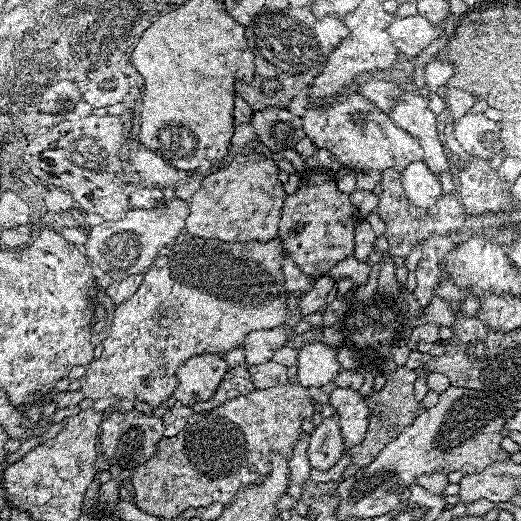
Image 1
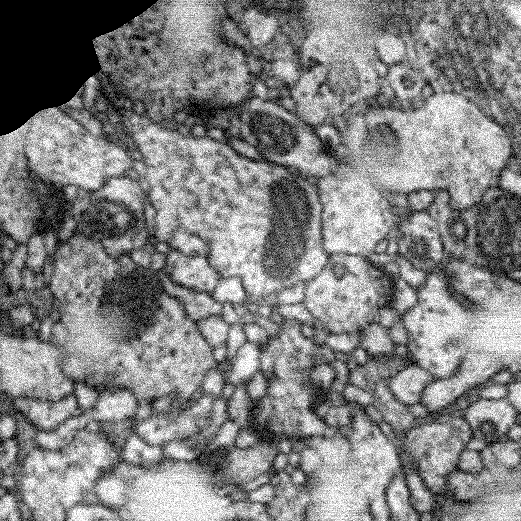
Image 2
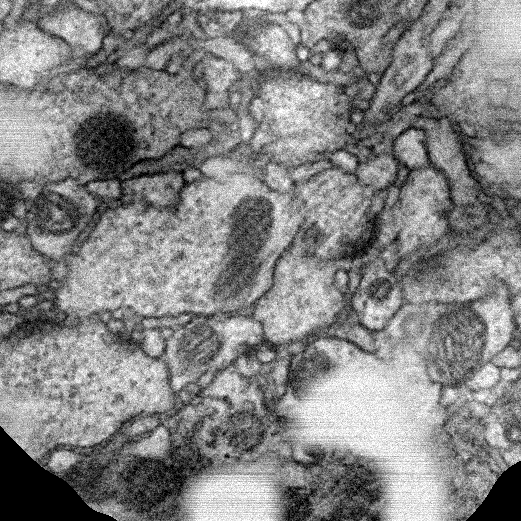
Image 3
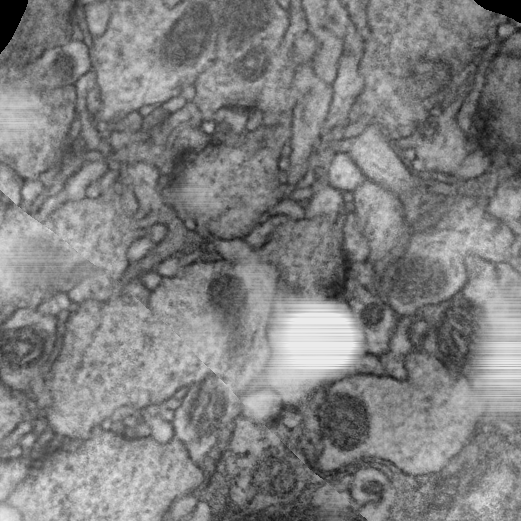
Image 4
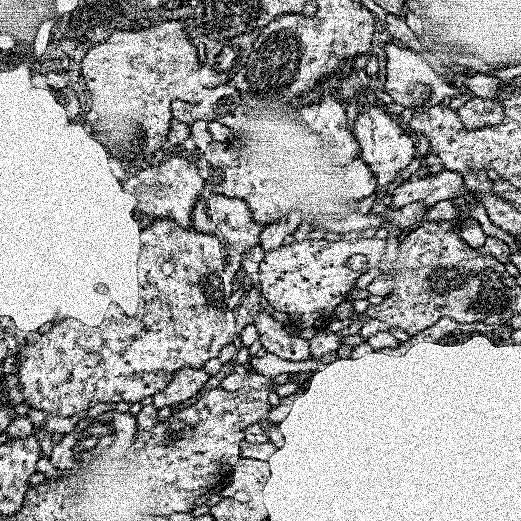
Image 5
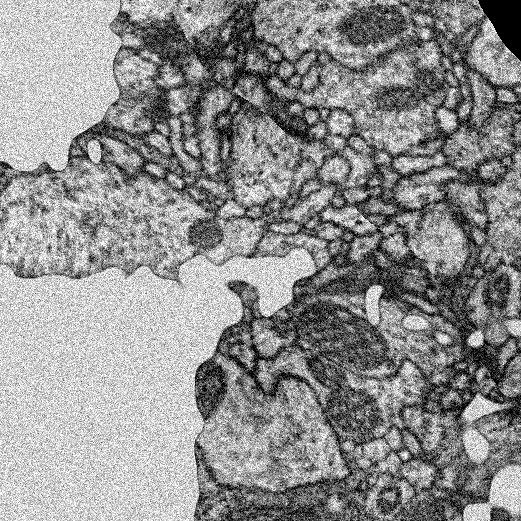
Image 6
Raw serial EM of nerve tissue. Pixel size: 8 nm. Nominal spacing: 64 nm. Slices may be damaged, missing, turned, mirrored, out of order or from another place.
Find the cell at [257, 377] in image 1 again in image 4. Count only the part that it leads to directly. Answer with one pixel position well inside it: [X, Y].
[140, 248]

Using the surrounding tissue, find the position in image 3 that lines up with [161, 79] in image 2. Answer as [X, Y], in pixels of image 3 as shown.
[85, 356]

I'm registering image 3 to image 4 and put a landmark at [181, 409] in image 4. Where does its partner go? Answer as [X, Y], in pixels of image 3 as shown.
[181, 333]

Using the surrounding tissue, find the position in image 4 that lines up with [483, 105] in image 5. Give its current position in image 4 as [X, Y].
[444, 71]

